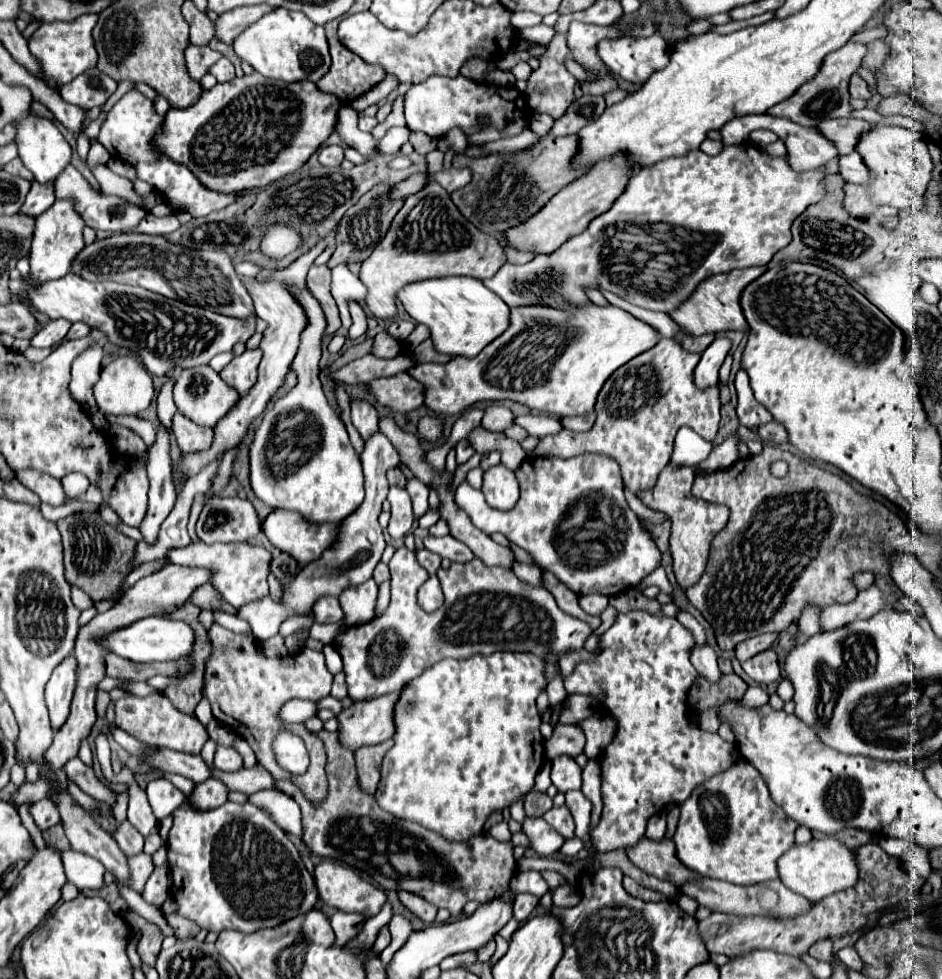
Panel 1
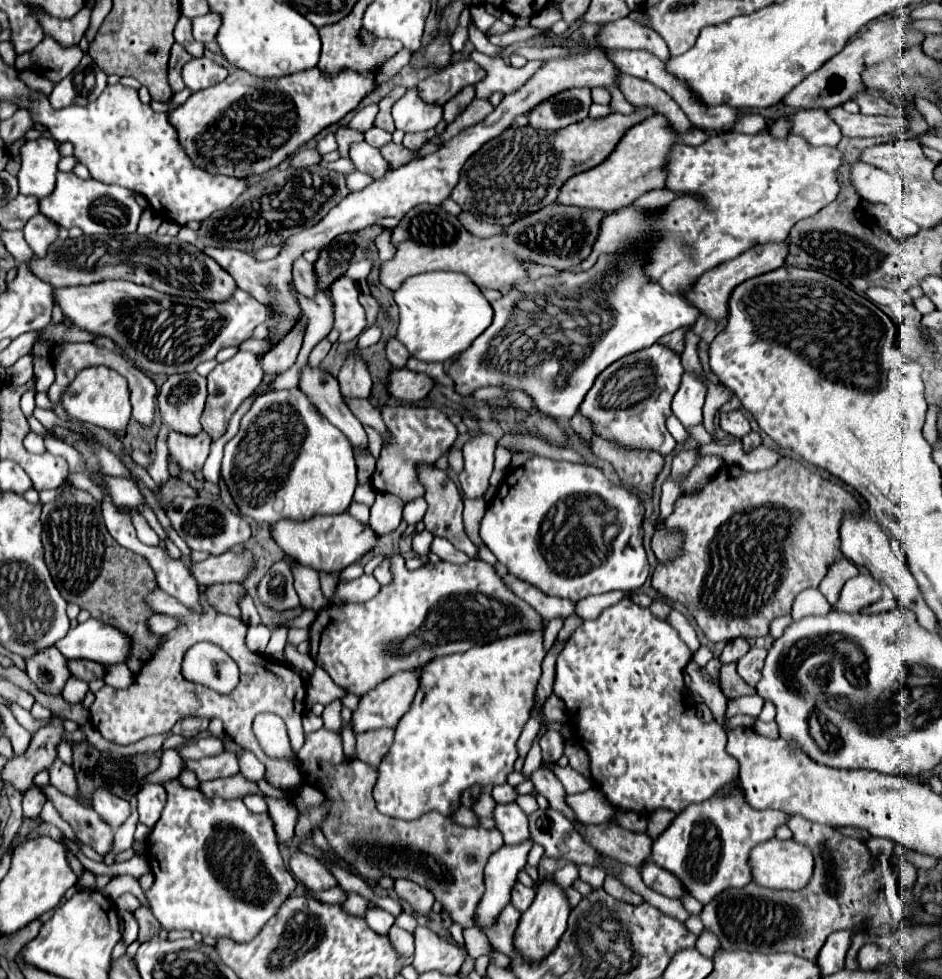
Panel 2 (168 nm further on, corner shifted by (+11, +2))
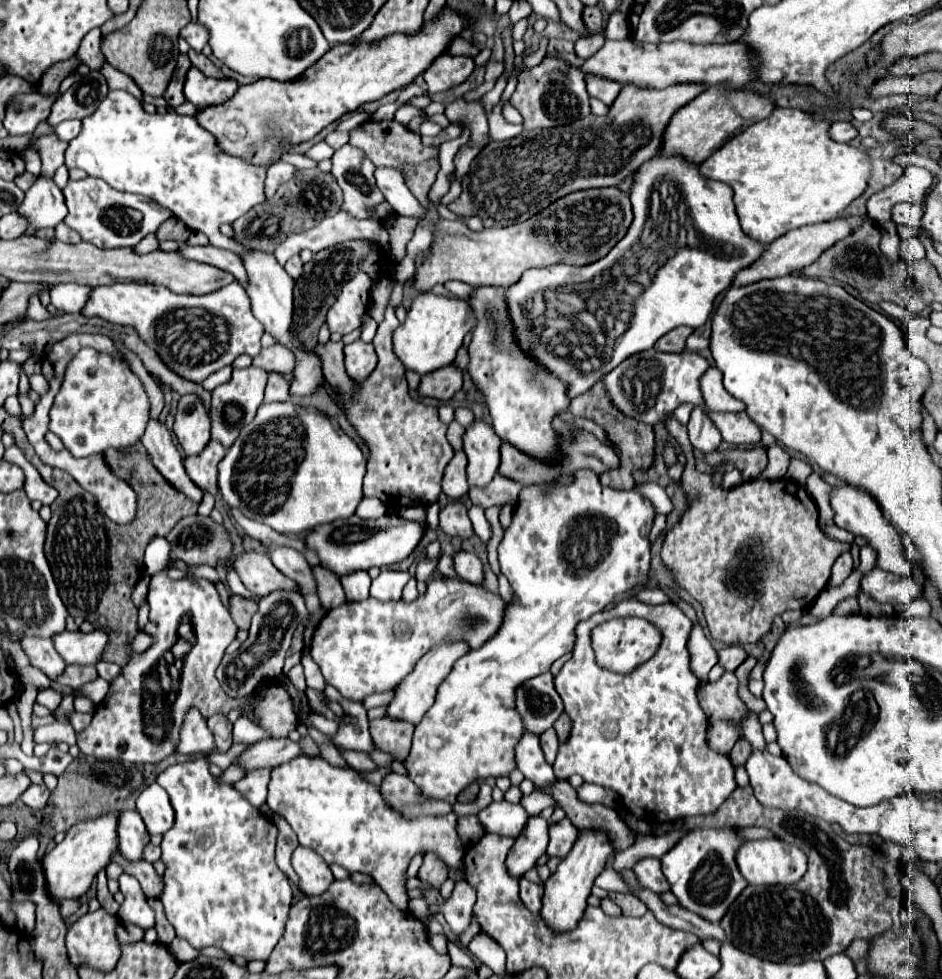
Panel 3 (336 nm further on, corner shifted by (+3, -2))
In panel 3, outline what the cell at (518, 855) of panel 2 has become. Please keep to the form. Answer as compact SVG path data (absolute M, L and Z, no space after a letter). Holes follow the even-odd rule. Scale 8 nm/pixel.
M532 816L528 820L528 828L524 828L522 836L516 838L512 850L506 856L508 874L514 878L522 878L528 870L536 868L538 858L548 848L548 822Z

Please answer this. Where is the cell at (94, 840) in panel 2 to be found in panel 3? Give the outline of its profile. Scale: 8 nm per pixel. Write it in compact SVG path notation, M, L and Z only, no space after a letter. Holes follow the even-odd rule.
M116 850L116 852L112 854L112 862L116 862L118 866L122 866L122 870L124 870L126 874L134 876L134 878L140 882L140 886L142 886L142 890L144 890L144 894L146 894L148 898L156 898L156 896L160 894L162 878L156 874L156 870L152 868L150 862L146 862L146 860L130 862L130 860L124 858L124 854L122 854L120 850Z

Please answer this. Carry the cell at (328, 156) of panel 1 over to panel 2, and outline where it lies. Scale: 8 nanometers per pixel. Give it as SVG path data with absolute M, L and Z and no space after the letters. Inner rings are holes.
M300 148L298 152L292 154L290 166L292 166L292 168L308 168L308 166L316 166L320 160L322 160L322 156L320 156L316 150Z

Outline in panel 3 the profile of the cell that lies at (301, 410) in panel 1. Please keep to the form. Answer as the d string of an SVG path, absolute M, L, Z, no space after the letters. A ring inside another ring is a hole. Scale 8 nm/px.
M290 400L270 402L258 408L256 418L240 430L240 436L230 446L226 458L218 464L218 490L228 506L236 506L244 516L268 524L280 534L304 534L318 524L338 518L348 518L356 512L362 494L362 478L366 458L358 444L340 434L330 418L316 408L296 406Z

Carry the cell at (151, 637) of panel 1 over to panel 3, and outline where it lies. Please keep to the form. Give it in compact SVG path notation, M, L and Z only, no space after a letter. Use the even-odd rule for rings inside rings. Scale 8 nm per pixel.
M100 628L88 634L66 630L56 634L52 640L66 664L96 664L108 646L108 634Z

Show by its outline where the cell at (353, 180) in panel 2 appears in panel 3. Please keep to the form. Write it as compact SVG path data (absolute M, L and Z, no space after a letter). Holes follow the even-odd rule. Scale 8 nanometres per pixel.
M340 210L336 216L322 220L318 226L286 238L276 248L274 256L284 266L292 256L300 254L306 248L312 252L320 252L332 246L334 242L342 242L342 240L376 240L380 246L386 246L388 232L378 222L358 220L358 218L352 218L350 212Z

